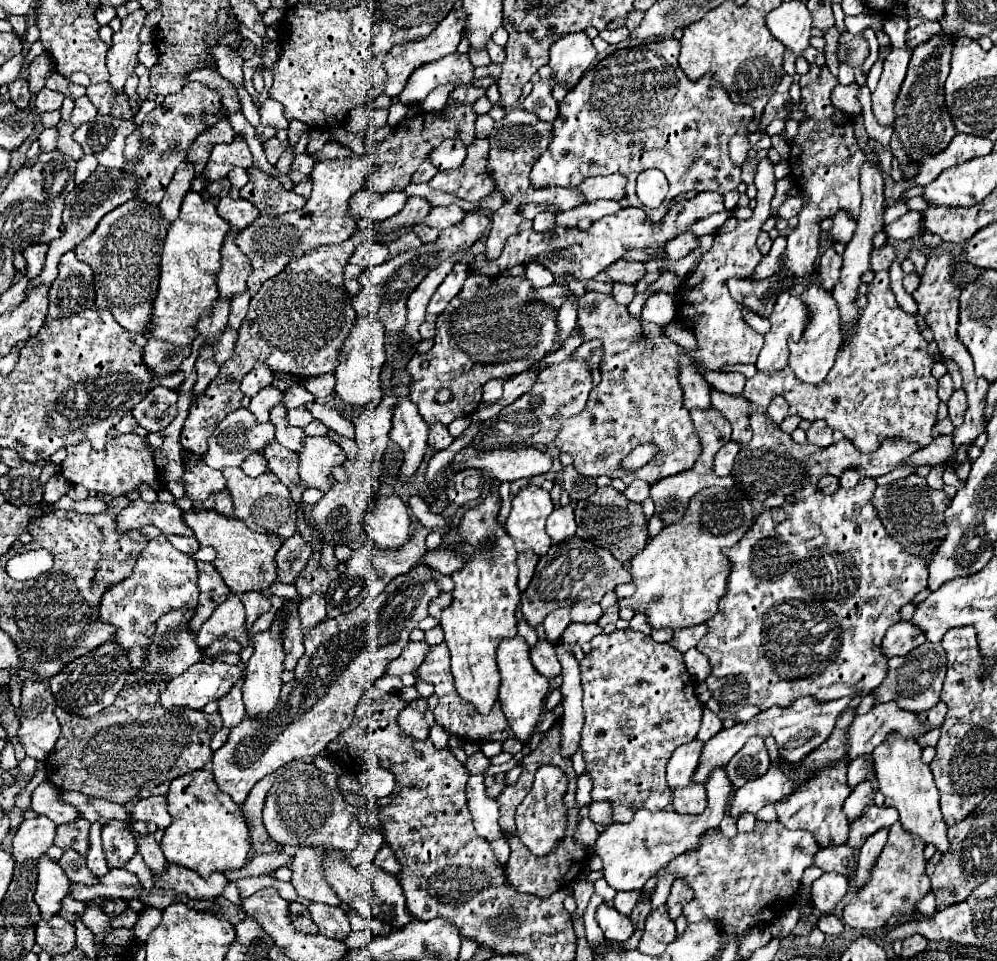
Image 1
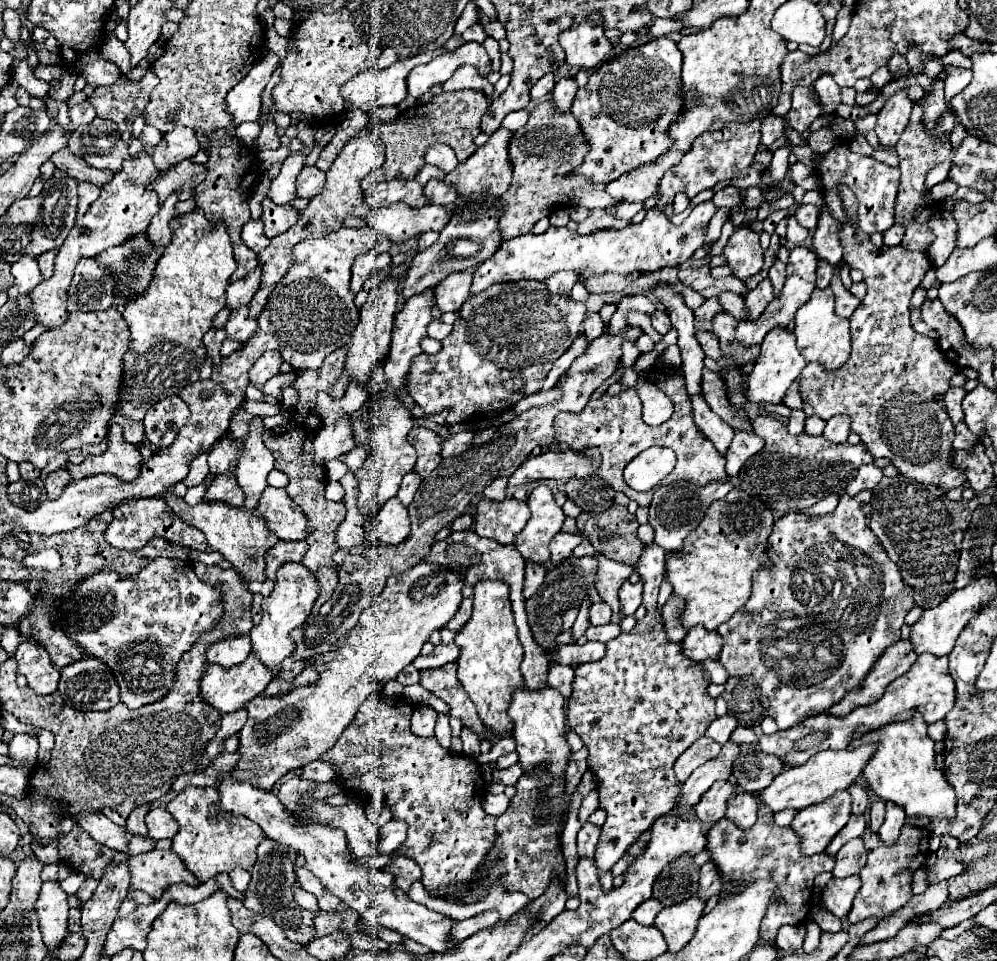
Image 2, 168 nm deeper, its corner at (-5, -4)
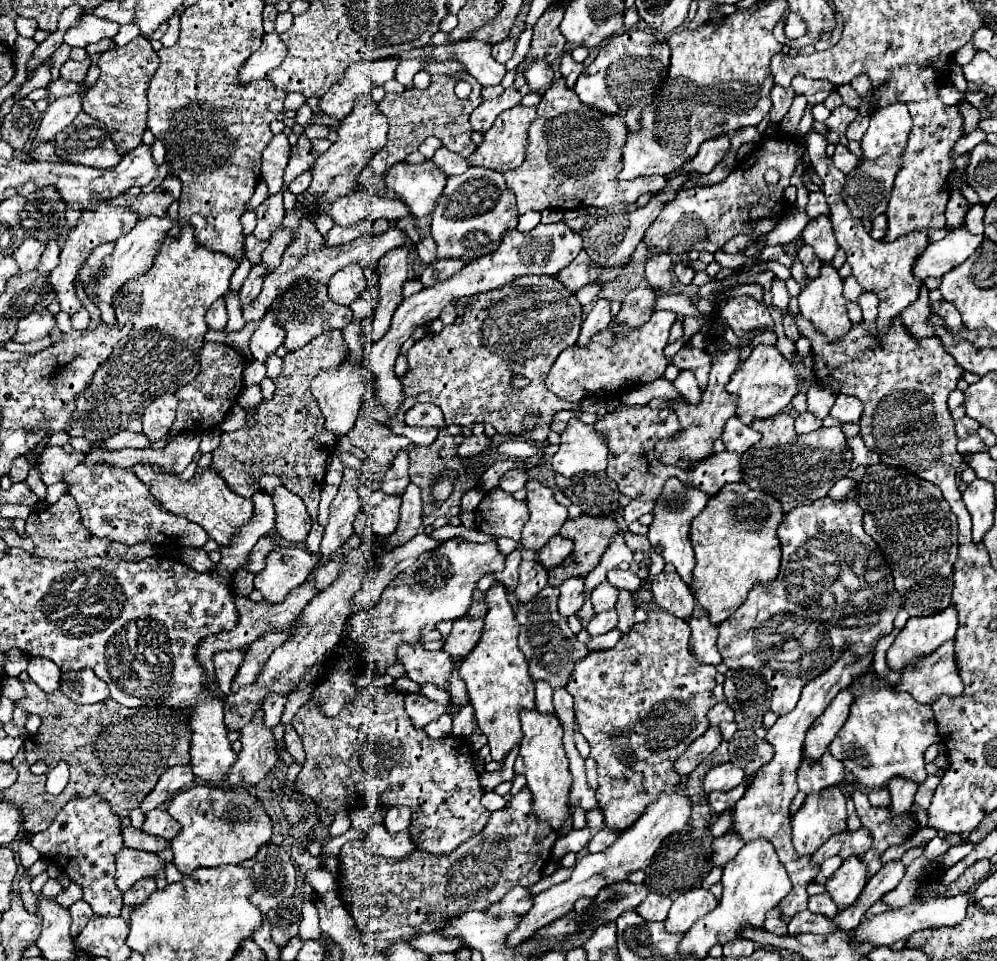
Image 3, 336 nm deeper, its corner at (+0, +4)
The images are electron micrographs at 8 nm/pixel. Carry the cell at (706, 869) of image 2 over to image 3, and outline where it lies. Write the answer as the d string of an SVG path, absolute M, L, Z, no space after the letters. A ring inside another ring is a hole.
M727 832L721 838L713 840L713 854L711 854L711 864L713 866L725 866L731 858L737 856L737 852L743 848L743 842L739 840L739 836L735 836L735 832Z

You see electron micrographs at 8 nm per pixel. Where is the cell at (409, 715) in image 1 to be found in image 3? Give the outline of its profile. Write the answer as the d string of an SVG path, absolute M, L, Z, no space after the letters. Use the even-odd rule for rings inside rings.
M407 694L405 708L415 728L425 728L431 720L437 720L445 712L443 704L435 704L427 700L423 694Z

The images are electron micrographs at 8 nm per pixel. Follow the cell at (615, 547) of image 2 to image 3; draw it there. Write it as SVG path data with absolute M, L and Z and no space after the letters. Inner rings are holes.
M615 514L609 516L579 516L575 520L567 520L561 528L561 536L571 538L575 542L573 556L579 562L581 572L565 572L565 564L549 570L549 582L551 586L559 586L563 580L571 576L585 576L595 568L595 564L601 560L603 552L609 548L611 540L619 532L619 522Z

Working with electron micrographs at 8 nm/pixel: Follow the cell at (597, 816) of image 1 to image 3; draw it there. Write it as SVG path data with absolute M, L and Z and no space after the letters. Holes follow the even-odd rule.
M595 808L595 810L587 812L587 826L593 832L597 832L597 830L603 828L603 812L601 812L601 808Z

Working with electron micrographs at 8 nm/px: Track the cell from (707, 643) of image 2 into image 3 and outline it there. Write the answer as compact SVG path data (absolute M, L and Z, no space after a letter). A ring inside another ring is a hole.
M695 608L693 616L689 620L689 628L691 628L689 646L691 646L691 654L697 658L697 662L713 664L713 666L721 664L721 654L715 646L717 626L707 620L707 612L703 612L703 608Z

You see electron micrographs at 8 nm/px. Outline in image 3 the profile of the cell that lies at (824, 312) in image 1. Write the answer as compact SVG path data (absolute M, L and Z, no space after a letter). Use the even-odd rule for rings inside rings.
M823 264L819 278L811 280L799 294L801 316L807 318L829 342L845 336L851 330L841 288L843 280L839 278L837 270L831 264Z

